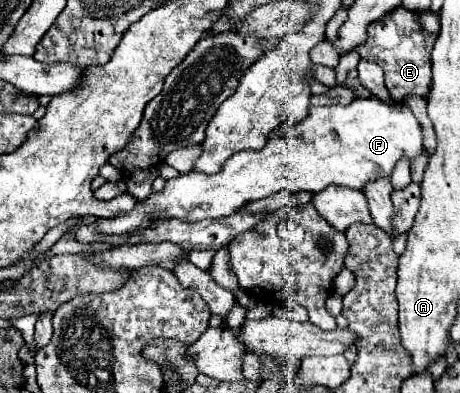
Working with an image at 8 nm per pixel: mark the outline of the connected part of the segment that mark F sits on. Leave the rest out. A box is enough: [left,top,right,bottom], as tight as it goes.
[96,97,422,235]

